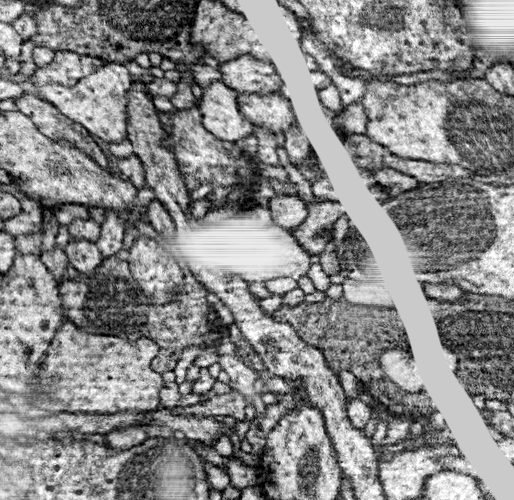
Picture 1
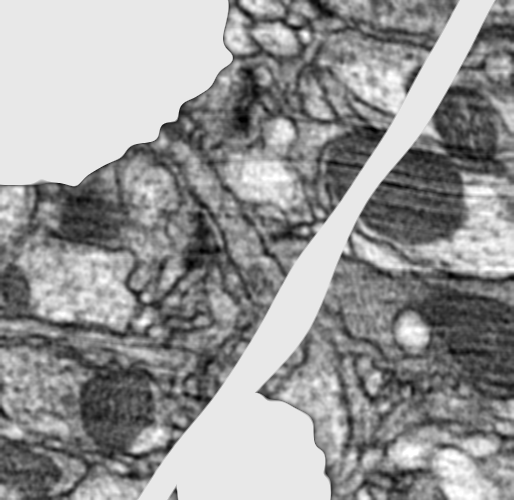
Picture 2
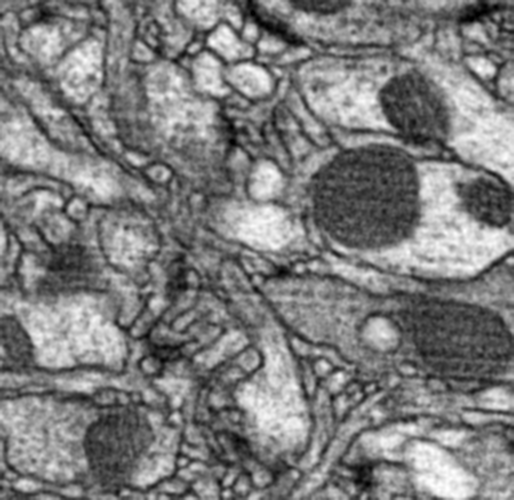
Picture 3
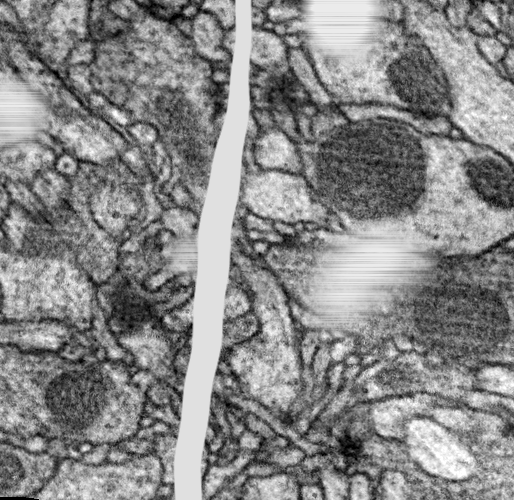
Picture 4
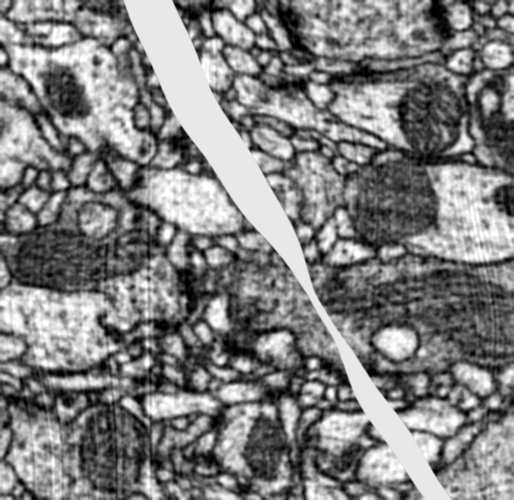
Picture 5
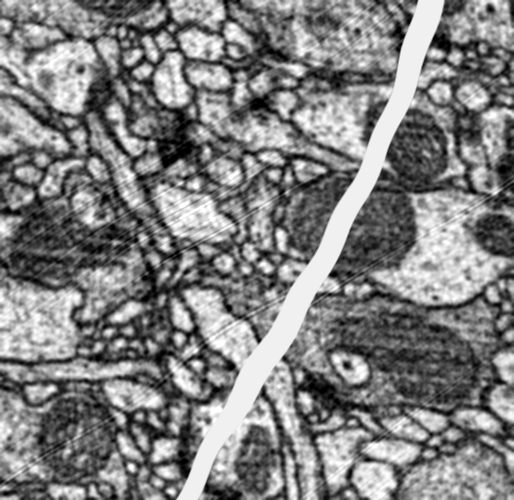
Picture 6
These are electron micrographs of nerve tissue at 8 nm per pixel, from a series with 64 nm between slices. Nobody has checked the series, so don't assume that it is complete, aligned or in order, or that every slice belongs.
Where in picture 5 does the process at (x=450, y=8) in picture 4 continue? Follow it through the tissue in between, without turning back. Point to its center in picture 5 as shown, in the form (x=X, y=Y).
(x=460, y=63)

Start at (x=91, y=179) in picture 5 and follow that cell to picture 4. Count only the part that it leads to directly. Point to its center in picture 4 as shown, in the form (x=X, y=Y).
(x=133, y=158)

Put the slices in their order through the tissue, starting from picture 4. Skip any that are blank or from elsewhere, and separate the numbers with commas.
4, 3, 2, 1, 6, 5

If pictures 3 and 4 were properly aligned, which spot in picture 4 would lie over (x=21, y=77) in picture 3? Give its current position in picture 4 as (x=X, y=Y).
(x=0, y=27)

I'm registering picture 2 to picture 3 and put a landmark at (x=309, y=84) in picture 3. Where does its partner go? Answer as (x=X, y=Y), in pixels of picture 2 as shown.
(x=336, y=54)

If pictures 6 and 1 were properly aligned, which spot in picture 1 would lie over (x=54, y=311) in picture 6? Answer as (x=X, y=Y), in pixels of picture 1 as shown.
(x=132, y=360)

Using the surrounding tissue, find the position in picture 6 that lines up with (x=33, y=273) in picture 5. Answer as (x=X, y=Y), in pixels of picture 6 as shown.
(x=25, y=259)

